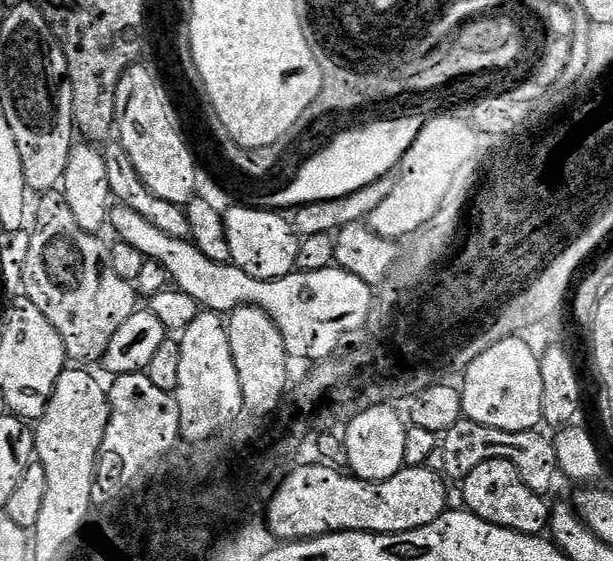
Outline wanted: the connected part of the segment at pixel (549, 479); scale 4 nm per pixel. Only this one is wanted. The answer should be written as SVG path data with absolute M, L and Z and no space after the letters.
M466 418L459 421L457 426L453 426L449 431L442 433L441 451L443 454L443 472L455 479L455 482L462 482L465 477L473 470L477 470L477 466L481 466L483 462L490 460L504 460L505 462L513 462L513 466L517 470L517 474L521 474L521 478L525 482L525 486L529 486L529 490L533 490L533 494L544 498L551 498L554 492L559 492L565 485L565 477L561 466L557 462L557 450L554 443L550 439L547 440L542 436L542 431L532 430L529 432L506 432L505 430L493 430L489 426L481 426L475 424L472 420Z

